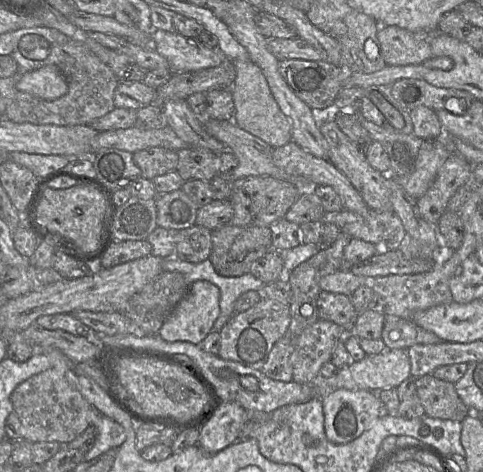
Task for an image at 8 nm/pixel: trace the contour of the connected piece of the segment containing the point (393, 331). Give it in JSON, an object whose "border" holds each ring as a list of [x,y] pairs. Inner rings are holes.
{"border":[[[384,314],[384,327],[381,339],[388,349],[407,349],[415,344],[437,344],[442,340],[412,320]]]}

